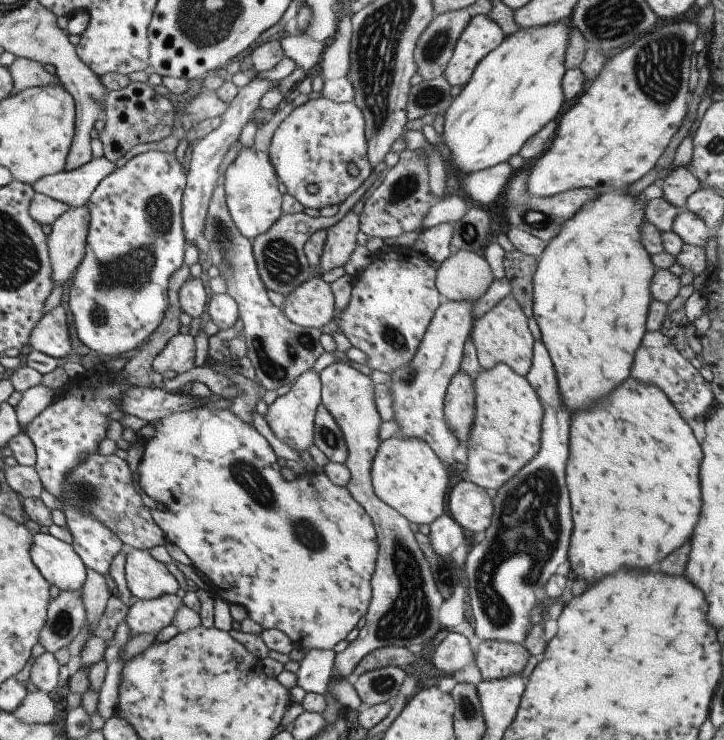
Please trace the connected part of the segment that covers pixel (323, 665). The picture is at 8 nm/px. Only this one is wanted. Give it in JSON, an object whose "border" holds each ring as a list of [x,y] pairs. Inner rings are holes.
{"border":[[[310,649],[296,672],[297,685],[306,693],[324,695],[329,690],[335,654],[330,649]]]}

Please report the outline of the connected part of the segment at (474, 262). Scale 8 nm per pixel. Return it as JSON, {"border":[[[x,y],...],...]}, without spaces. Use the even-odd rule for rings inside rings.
{"border":[[[468,249],[451,253],[437,270],[435,285],[444,300],[475,303],[494,281],[483,254]]]}

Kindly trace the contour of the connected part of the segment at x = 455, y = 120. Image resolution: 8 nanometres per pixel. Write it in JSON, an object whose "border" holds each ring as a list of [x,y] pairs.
{"border":[[[570,21],[518,29],[511,35],[506,35],[500,46],[480,60],[468,84],[453,98],[453,103],[444,116],[445,146],[450,148],[454,156],[454,161],[451,162],[455,170],[468,175],[505,163],[514,154],[519,154],[528,139],[560,114],[565,101],[562,79],[568,70],[565,67],[565,56],[574,29]]]}

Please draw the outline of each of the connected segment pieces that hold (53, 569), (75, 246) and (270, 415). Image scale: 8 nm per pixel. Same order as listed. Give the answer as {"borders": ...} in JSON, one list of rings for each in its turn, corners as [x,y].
{"borders":[[[[31,533],[30,556],[40,574],[61,591],[80,591],[87,579],[87,568],[75,548],[48,533]]],[[[88,205],[70,207],[53,222],[47,247],[52,267],[53,286],[72,276],[85,253],[90,213]]],[[[310,369],[293,382],[288,393],[278,396],[272,404],[268,405],[263,417],[276,438],[300,453],[314,445],[315,414],[320,403],[321,380],[319,374]]]]}

